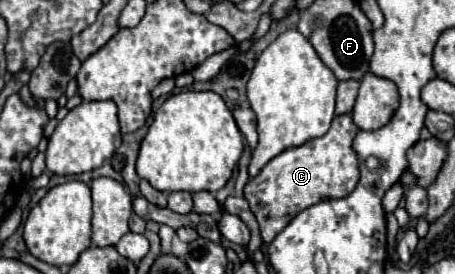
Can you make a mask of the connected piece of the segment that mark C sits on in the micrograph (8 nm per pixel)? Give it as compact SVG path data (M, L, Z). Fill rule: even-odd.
M349 114L335 116L325 136L283 150L247 182L245 198L261 226L261 238L265 244L269 244L301 210L323 198L343 198L353 192L359 182L359 162L353 150L353 138L357 132L359 128Z

